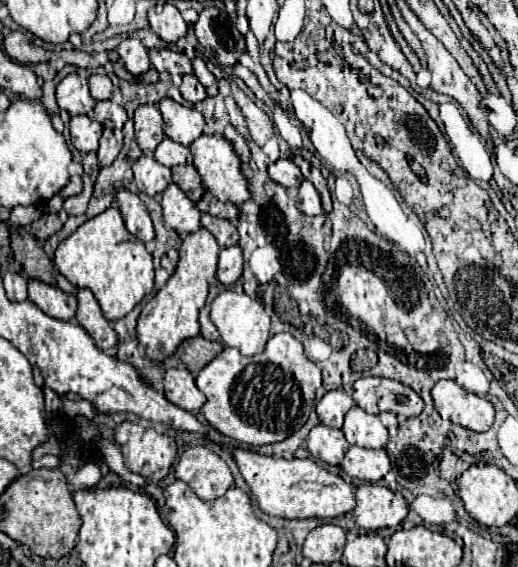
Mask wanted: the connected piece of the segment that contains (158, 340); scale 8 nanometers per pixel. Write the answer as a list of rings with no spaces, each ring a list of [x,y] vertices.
[[[200,228],[198,232],[188,234],[182,240],[180,260],[176,264],[174,274],[168,278],[164,288],[160,288],[158,294],[144,306],[138,318],[138,340],[144,346],[146,356],[150,360],[158,360],[158,362],[164,360],[166,356],[176,352],[182,340],[194,338],[200,334],[198,310],[204,306],[210,280],[214,280],[216,276],[218,252],[220,252],[220,246],[206,228]]]

